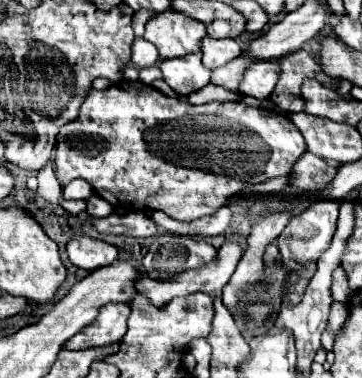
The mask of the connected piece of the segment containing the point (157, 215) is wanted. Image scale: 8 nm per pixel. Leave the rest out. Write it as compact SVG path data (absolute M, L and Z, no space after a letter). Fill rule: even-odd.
M221 207L213 215L201 217L201 219L191 221L191 223L175 221L169 215L165 215L163 211L151 213L151 219L163 231L169 231L169 233L175 233L175 235L185 235L185 237L213 237L213 235L225 233L227 225L231 223L231 209L229 207Z

